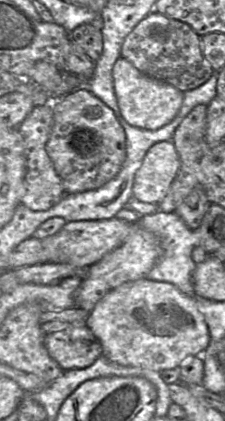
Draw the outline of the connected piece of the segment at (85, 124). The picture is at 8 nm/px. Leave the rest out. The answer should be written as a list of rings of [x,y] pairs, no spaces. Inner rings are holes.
[[[82,87],[66,95],[53,107],[53,127],[46,143],[46,151],[62,180],[65,193],[73,194],[99,188],[116,176],[126,157],[126,136],[113,110],[90,90]],[[78,131],[91,131],[94,137],[93,145],[74,140],[72,146],[72,139]]]

